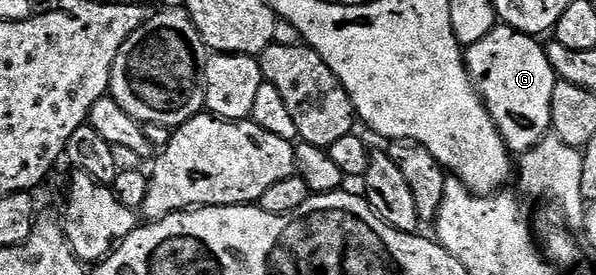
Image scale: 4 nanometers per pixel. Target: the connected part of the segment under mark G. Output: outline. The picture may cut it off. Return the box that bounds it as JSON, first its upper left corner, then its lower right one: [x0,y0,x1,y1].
[465,23,557,155]

